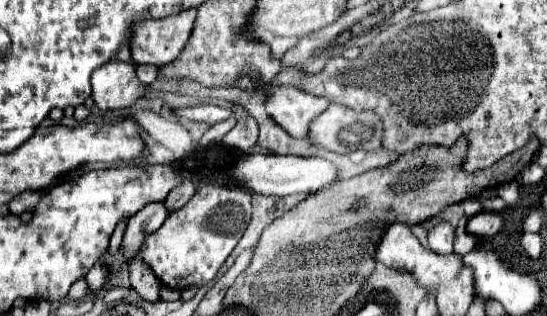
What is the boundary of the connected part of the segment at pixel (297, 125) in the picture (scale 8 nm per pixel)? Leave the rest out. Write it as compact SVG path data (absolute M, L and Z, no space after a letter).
M290 85L276 87L268 95L268 113L294 138L306 139L310 121L314 121L314 117L318 117L328 105L330 101L324 97L310 95Z

